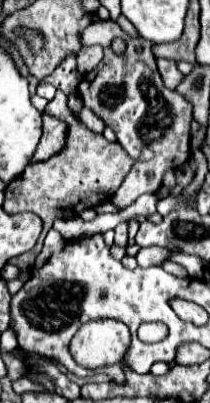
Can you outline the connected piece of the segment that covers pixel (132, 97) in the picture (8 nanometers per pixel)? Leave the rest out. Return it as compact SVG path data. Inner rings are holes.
M101 21L89 25L81 37L85 37L89 45L101 45L105 49L105 57L101 65L93 69L93 73L85 75L83 81L79 83L79 95L83 103L89 109L93 109L105 121L105 125L109 125L115 131L117 141L133 159L139 161L141 151L145 147L149 147L155 153L153 159L133 165L133 169L129 171L121 187L112 196L112 203L125 209L139 195L155 193L163 183L163 175L171 171L173 165L177 169L189 161L191 121L193 121L191 103L187 103L187 99L183 99L177 91L171 91L163 85L157 65L153 61L155 57L151 53L145 53L151 51L151 43L145 43L141 37L139 39L129 37L115 21ZM115 37L121 37L127 43L123 53L115 53L111 49Z

